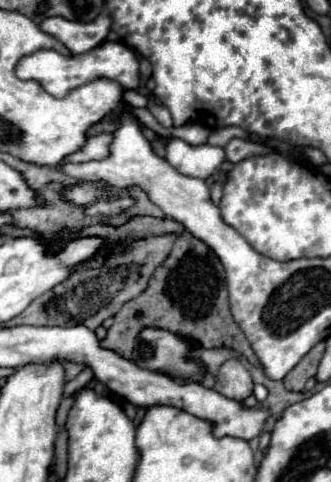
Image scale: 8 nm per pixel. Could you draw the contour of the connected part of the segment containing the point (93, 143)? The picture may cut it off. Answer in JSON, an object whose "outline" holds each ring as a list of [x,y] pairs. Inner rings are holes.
{"outline":[[[99,133],[95,137],[89,137],[85,147],[75,155],[69,155],[65,161],[81,163],[81,161],[93,161],[93,159],[105,159],[109,155],[109,143],[111,143],[109,133]]]}

